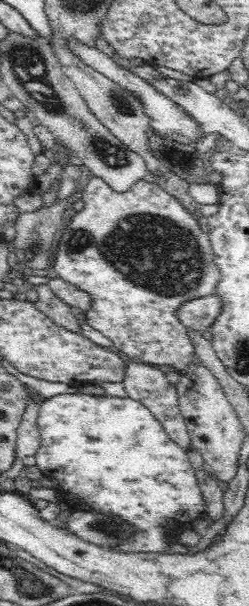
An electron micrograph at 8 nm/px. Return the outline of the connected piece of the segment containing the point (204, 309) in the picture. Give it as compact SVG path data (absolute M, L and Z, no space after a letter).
M213 290L182 303L177 311L179 320L192 331L205 331L220 313L223 297Z

